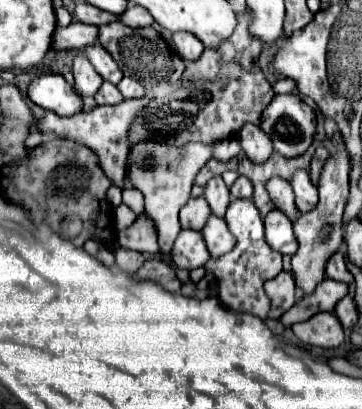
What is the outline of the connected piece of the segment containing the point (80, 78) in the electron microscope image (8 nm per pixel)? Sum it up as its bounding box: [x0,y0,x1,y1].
[73,54,103,96]

